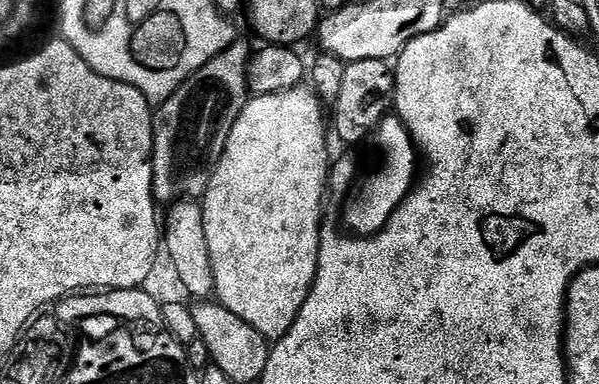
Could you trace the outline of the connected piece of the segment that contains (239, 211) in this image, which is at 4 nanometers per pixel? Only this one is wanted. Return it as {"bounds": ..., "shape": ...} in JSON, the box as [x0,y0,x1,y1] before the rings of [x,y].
{"bounds":[201,85,329,341],"shape":[[[300,85],[282,91],[281,93],[273,93],[272,95],[257,95],[248,98],[247,104],[241,109],[241,113],[237,117],[237,121],[233,125],[233,129],[229,133],[229,141],[225,141],[225,153],[221,153],[221,161],[215,167],[215,172],[211,174],[211,180],[207,186],[207,191],[201,197],[201,206],[203,208],[203,216],[205,217],[205,237],[209,241],[209,261],[213,261],[213,277],[215,278],[215,294],[214,298],[223,304],[225,309],[229,309],[229,313],[233,313],[237,317],[241,317],[249,325],[253,325],[253,329],[257,329],[257,333],[264,335],[268,341],[278,341],[291,331],[293,321],[297,321],[297,317],[301,313],[301,309],[305,305],[305,301],[311,296],[311,288],[316,286],[317,276],[319,274],[319,230],[323,227],[325,212],[323,212],[323,199],[325,203],[325,196],[329,191],[329,179],[327,183],[327,135],[329,139],[329,123],[323,120],[323,111],[325,111],[325,104],[319,100],[318,95],[310,86]]]}

